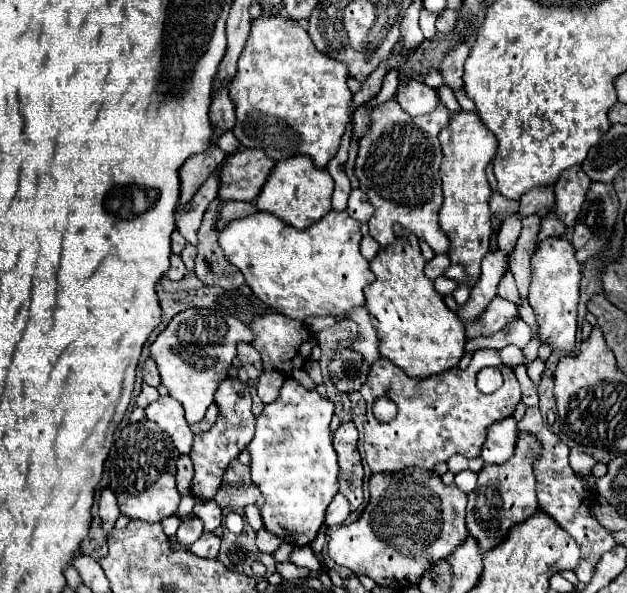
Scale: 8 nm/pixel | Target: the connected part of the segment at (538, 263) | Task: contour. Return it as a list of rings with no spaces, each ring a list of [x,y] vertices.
[[[566,237],[544,239],[530,261],[532,281],[528,293],[528,303],[540,325],[540,339],[568,353],[576,347],[576,307],[580,297],[580,265],[574,255],[576,251]]]

